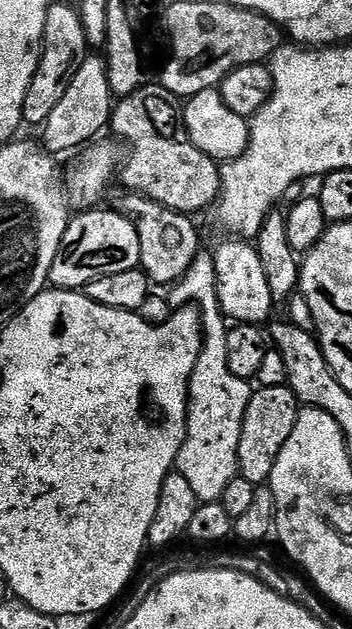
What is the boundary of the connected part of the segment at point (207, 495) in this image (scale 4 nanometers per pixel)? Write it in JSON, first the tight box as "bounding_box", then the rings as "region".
{"bounding_box":[168,251,253,504],"region":[[[198,251],[195,262],[182,280],[172,285],[168,293],[169,303],[174,306],[196,305],[201,309],[201,353],[195,362],[195,370],[189,379],[189,417],[185,441],[177,455],[176,471],[187,478],[195,498],[203,504],[220,501],[223,490],[239,475],[239,434],[243,430],[243,414],[247,414],[247,402],[253,397],[250,381],[235,378],[231,366],[227,366],[227,334],[230,325],[221,310],[217,297],[217,275],[213,252]]]}

